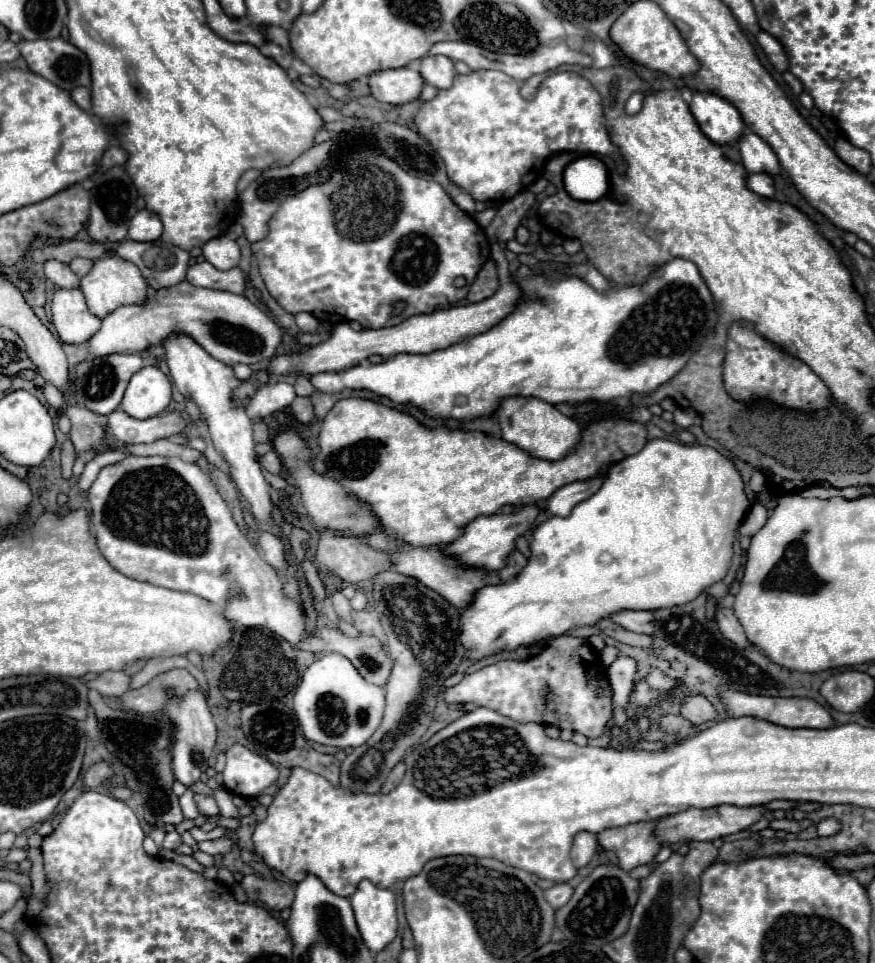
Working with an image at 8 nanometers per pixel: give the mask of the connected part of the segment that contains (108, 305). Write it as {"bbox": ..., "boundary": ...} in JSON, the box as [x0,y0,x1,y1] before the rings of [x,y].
{"bbox":[81,252,147,320],"boundary":[[[109,252],[109,256],[95,260],[95,266],[89,272],[89,276],[81,278],[81,292],[85,294],[89,312],[93,316],[97,316],[99,320],[103,320],[105,316],[109,316],[111,312],[115,312],[121,306],[129,306],[129,304],[141,306],[141,304],[145,304],[147,282],[143,280],[137,266],[133,266],[131,262],[125,262],[125,260],[117,258],[113,252]]]}

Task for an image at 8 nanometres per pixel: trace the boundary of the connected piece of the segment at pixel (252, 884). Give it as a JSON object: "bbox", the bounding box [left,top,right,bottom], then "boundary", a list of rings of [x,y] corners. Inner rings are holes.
{"bbox":[241,874,295,912],"boundary":[[[255,874],[241,880],[241,888],[247,894],[247,900],[259,904],[271,912],[281,912],[293,904],[295,886],[289,886],[279,880],[263,880]]]}

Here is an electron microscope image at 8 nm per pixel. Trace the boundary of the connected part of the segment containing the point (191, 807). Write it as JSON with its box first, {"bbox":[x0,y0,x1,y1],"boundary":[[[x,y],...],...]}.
{"bbox":[181,794,199,818],"boundary":[[[193,794],[181,796],[181,810],[183,810],[185,818],[197,818],[197,816],[199,816],[197,806],[195,806],[195,802],[193,802]]]}

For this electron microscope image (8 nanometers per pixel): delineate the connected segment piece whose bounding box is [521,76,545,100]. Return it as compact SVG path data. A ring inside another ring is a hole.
M533 76L533 78L529 78L529 80L523 84L523 88L521 88L521 96L527 98L527 100L535 98L537 88L539 88L539 84L541 84L543 80L545 80L545 76Z

